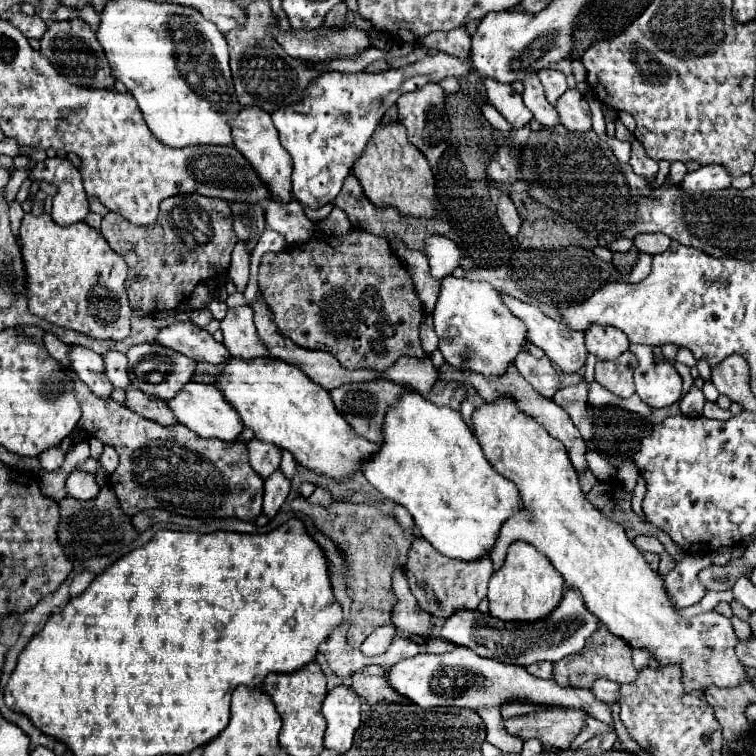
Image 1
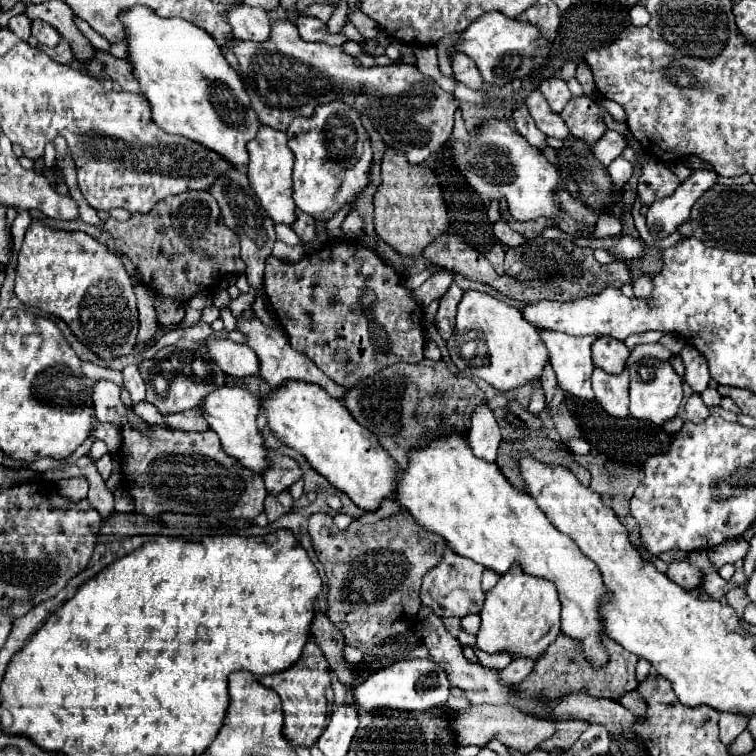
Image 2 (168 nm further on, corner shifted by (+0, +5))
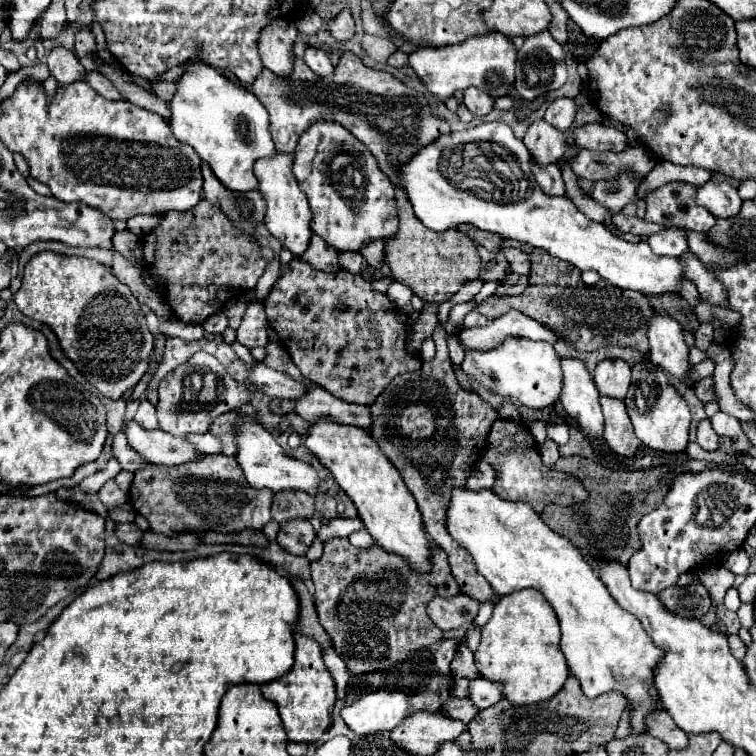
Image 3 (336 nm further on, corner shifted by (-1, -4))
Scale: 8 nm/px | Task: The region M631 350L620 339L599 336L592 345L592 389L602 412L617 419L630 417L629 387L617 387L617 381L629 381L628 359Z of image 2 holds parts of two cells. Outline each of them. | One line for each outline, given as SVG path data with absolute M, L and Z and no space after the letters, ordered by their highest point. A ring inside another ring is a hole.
M599 336L592 345L594 368L599 368L610 375L619 375L628 365L631 350L620 339Z
M628 366L619 375L610 375L599 368L592 374L594 400L599 403L602 412L617 419L630 417L629 387L617 387L617 381L629 381Z

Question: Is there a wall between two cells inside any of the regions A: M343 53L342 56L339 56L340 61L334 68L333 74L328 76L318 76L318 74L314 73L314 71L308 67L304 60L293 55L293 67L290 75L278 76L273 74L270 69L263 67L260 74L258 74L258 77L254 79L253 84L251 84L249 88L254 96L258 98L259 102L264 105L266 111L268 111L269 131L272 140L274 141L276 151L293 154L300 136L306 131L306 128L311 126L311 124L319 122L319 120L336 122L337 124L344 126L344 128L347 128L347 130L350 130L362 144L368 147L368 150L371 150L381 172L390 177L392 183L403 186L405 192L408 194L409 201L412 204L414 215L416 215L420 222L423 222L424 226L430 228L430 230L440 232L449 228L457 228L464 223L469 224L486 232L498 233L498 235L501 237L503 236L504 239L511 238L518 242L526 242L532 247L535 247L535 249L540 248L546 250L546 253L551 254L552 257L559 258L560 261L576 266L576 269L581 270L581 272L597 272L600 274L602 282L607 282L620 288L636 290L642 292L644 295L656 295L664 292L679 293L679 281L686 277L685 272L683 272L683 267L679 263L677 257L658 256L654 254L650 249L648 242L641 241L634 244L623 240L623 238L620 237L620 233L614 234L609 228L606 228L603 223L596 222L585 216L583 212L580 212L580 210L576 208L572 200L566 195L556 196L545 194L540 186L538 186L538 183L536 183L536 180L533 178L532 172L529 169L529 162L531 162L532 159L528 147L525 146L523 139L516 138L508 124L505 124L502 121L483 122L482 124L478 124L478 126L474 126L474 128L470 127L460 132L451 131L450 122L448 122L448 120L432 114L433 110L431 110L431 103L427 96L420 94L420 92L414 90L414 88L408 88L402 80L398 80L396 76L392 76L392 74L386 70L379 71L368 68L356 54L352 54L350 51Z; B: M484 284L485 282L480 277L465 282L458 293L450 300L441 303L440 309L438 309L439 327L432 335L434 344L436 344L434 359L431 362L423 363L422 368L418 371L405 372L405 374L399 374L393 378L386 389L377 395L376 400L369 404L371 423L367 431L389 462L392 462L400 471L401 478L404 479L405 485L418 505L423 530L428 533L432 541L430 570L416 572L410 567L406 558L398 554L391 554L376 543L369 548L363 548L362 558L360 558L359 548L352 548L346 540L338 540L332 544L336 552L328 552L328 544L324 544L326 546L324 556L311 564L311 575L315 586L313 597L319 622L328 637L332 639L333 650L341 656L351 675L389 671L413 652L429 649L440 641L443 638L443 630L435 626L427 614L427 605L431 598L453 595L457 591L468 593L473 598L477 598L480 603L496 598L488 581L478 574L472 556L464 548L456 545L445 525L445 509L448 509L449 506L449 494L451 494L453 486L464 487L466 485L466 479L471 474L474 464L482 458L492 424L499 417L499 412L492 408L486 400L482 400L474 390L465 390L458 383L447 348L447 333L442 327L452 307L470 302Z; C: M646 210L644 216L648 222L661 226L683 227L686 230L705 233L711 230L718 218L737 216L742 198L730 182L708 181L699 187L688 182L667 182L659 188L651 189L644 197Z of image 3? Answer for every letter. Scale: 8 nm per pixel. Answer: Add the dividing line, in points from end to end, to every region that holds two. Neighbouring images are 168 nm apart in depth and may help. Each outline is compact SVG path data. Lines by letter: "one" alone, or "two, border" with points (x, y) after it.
A: two, border (450, 131), (422, 147), (410, 161), (407, 161), (399, 169), (398, 183)
B: two, border (432, 544), (437, 544), (443, 550), (449, 563), (451, 575), (461, 590)
C: two, border (699, 187), (696, 190), (695, 199), (717, 218)

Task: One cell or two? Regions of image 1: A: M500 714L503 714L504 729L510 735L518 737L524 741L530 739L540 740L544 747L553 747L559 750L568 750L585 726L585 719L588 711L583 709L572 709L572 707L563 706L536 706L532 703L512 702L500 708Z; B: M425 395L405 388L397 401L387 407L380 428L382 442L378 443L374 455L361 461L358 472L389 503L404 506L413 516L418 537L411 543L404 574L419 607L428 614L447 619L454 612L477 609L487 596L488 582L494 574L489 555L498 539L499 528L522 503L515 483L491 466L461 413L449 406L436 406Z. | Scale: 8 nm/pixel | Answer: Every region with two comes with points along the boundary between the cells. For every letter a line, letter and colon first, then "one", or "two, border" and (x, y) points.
A: two, border (537, 707), (530, 712), (504, 719)
B: two, border (418, 535), (420, 534), (439, 552), (449, 557), (474, 560), (479, 556), (488, 556)

